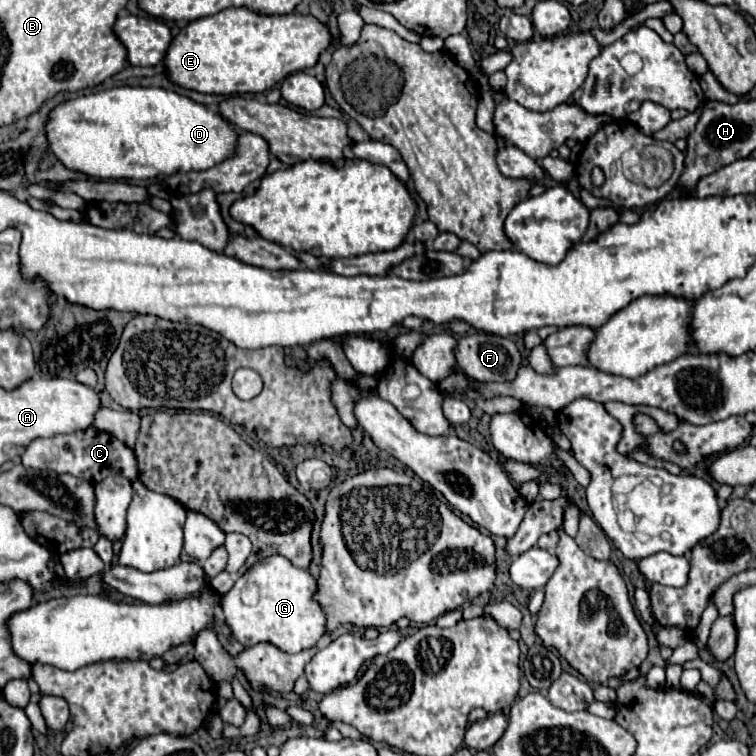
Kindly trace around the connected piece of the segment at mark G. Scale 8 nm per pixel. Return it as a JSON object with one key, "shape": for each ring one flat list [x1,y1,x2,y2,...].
{"shape":[[272,555,254,563,236,585,220,597,220,607,232,637,244,647,272,643,286,653,298,653,314,647,324,635,324,611,312,599,314,591,316,579,306,569,292,567,282,555]]}

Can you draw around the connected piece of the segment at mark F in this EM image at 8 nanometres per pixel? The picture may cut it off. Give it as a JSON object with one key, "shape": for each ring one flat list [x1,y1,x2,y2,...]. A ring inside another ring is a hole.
{"shape":[[474,333,458,339,458,367,476,381,512,381,522,365,514,341,490,333]]}

